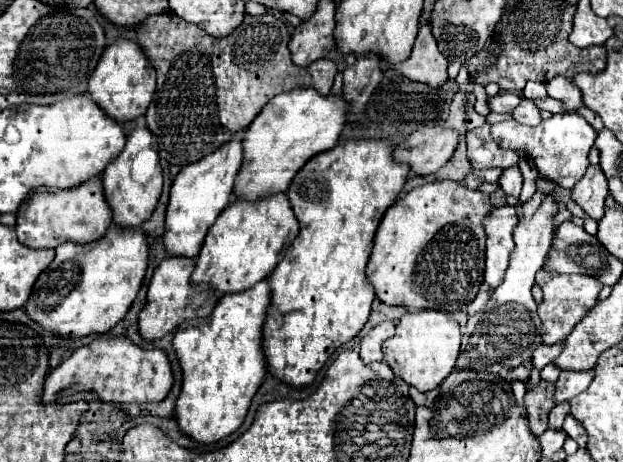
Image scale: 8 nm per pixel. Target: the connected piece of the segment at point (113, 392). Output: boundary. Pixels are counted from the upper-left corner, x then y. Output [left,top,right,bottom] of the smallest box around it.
[43,337,173,403]

